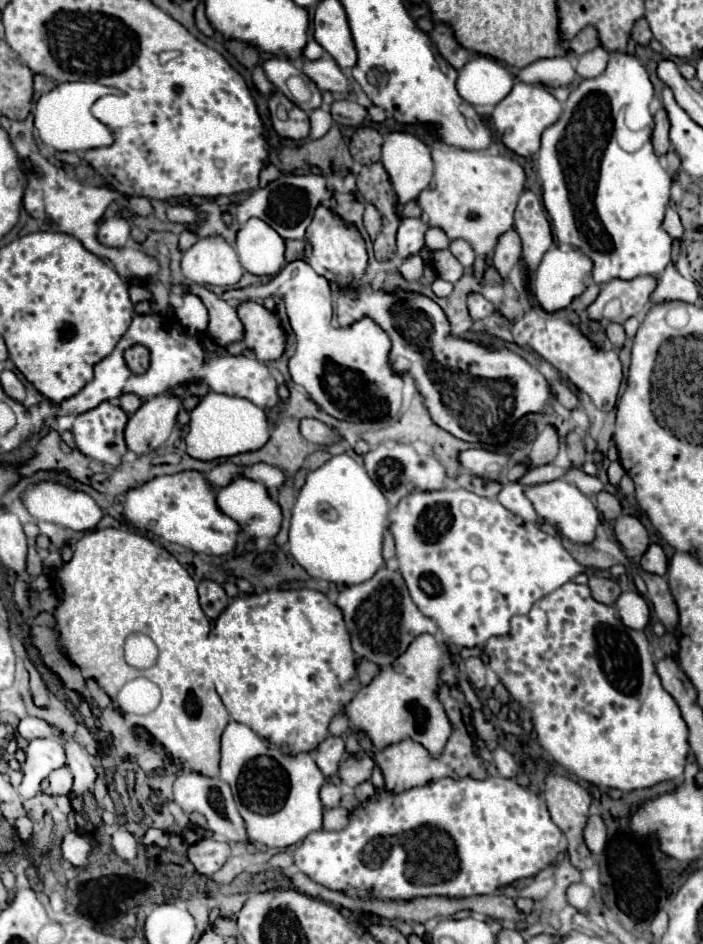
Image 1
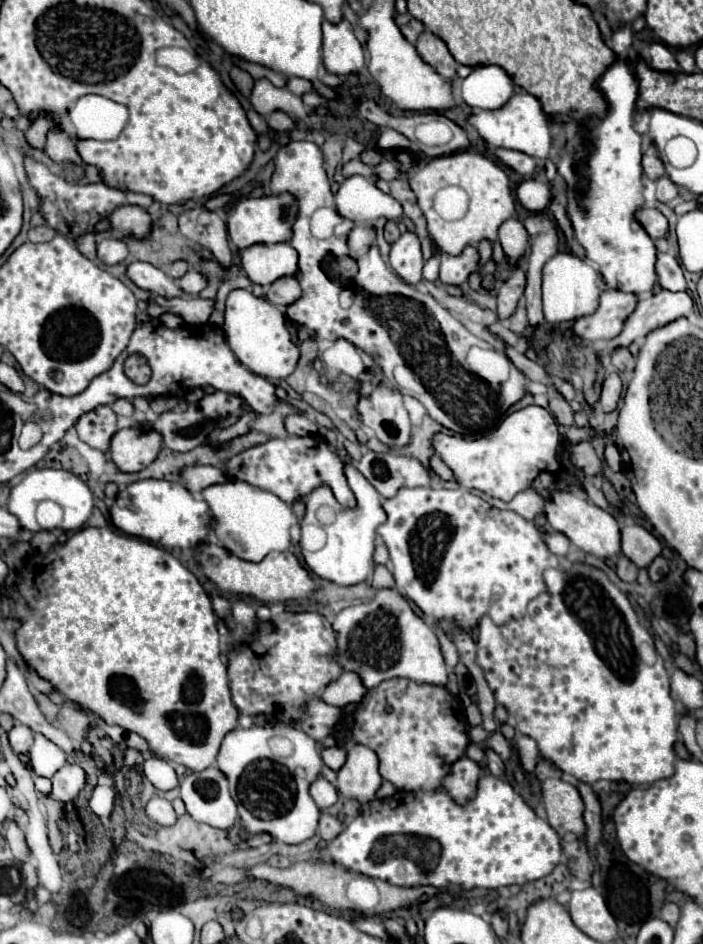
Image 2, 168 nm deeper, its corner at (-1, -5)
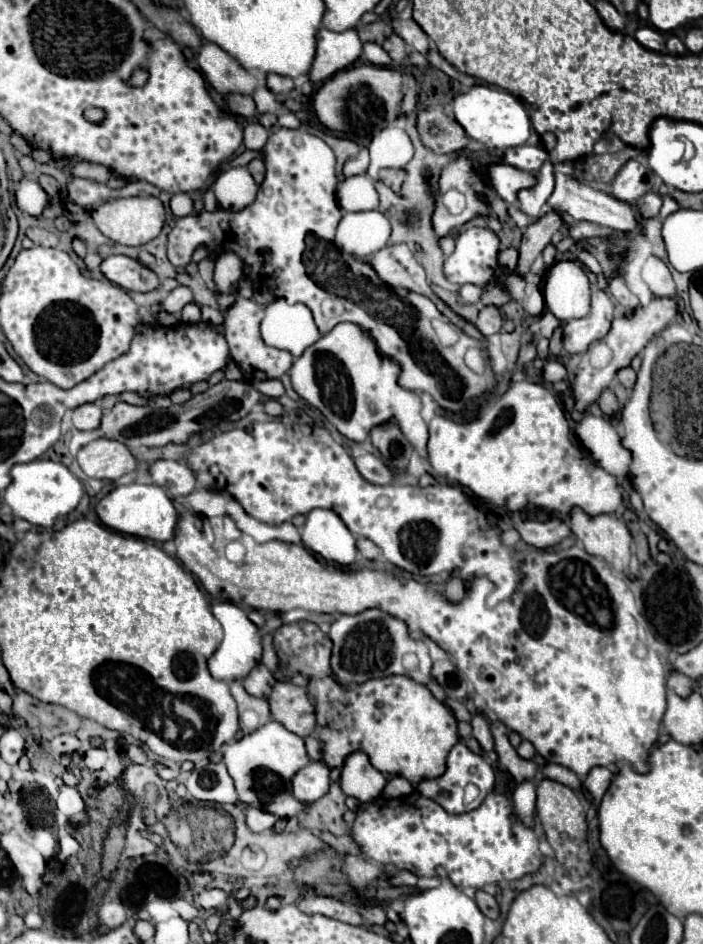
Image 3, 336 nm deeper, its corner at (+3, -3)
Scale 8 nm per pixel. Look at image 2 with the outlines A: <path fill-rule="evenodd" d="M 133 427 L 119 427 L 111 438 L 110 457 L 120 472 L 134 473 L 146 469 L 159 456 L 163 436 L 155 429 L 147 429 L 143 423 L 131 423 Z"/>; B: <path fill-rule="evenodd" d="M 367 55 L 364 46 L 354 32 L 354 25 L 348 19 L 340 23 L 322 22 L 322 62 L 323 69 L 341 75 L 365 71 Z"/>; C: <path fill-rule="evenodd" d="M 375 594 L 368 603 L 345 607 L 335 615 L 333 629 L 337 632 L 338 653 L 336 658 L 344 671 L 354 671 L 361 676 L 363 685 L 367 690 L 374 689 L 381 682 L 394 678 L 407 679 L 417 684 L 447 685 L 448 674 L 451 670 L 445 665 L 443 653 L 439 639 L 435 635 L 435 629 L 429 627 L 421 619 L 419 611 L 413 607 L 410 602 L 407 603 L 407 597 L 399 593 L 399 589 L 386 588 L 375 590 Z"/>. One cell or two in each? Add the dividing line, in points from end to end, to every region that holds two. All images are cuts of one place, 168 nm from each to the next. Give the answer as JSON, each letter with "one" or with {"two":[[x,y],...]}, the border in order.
{"A":"one","B":"one","C":"one"}

